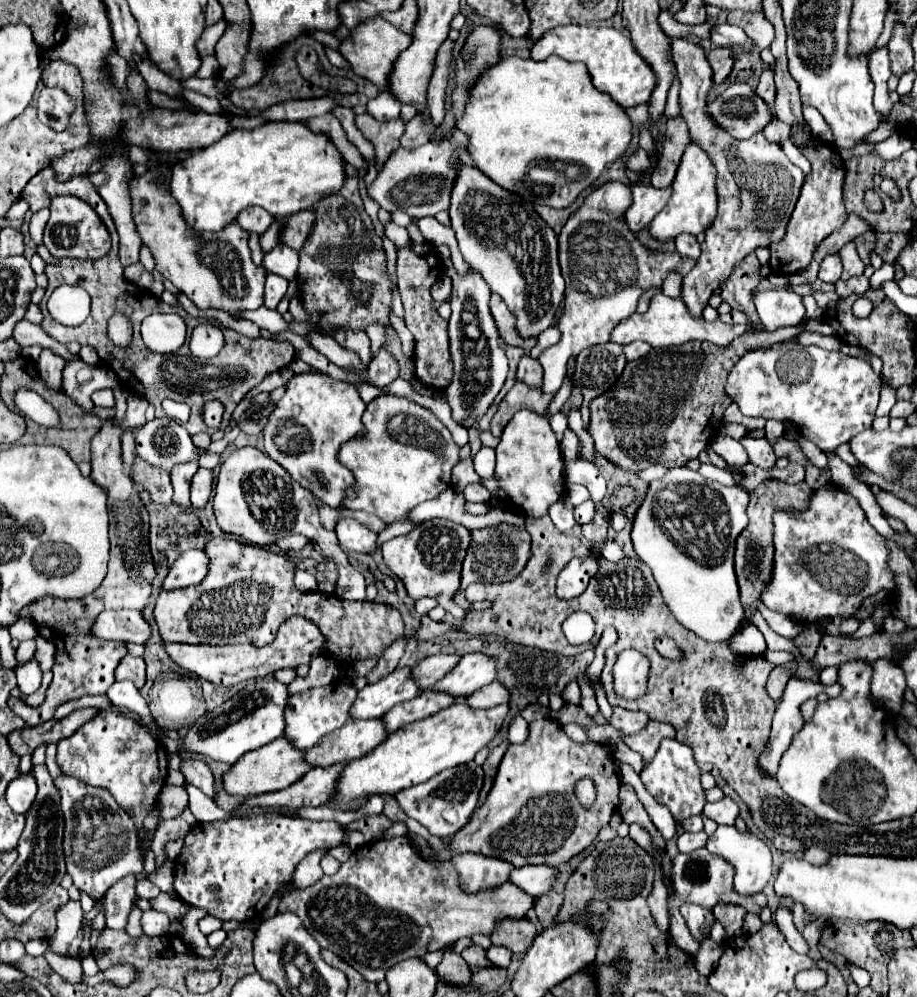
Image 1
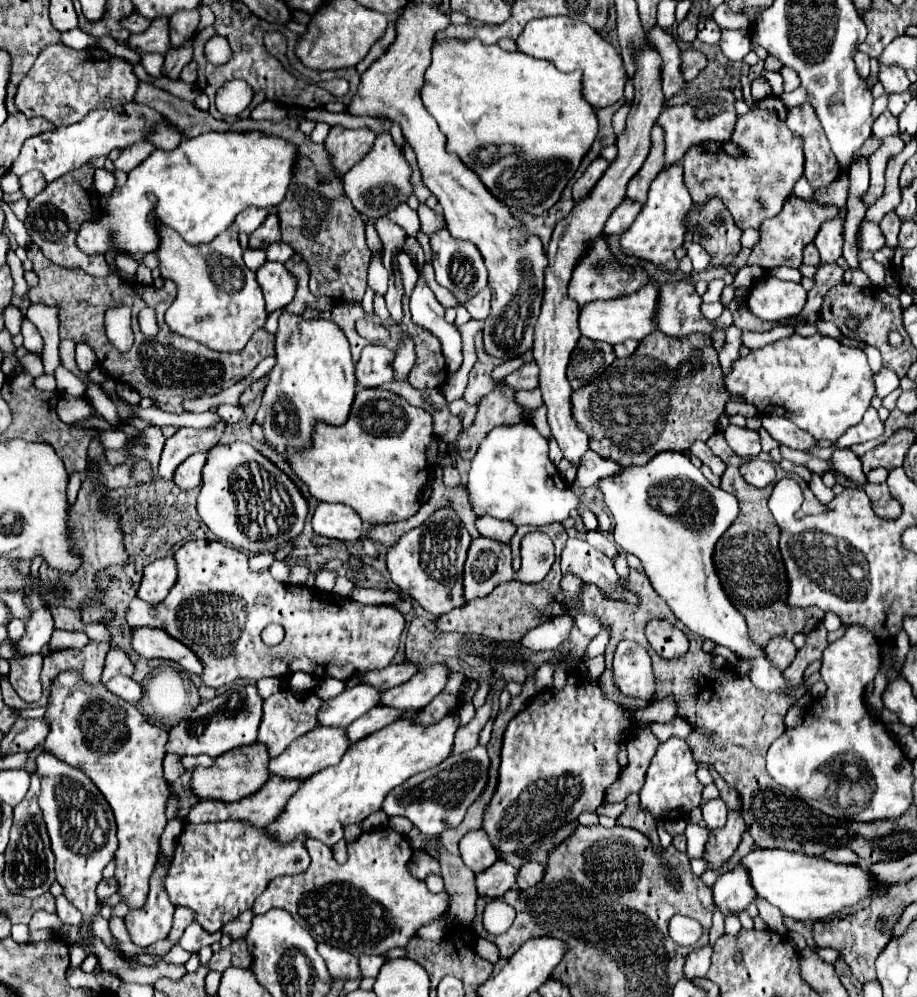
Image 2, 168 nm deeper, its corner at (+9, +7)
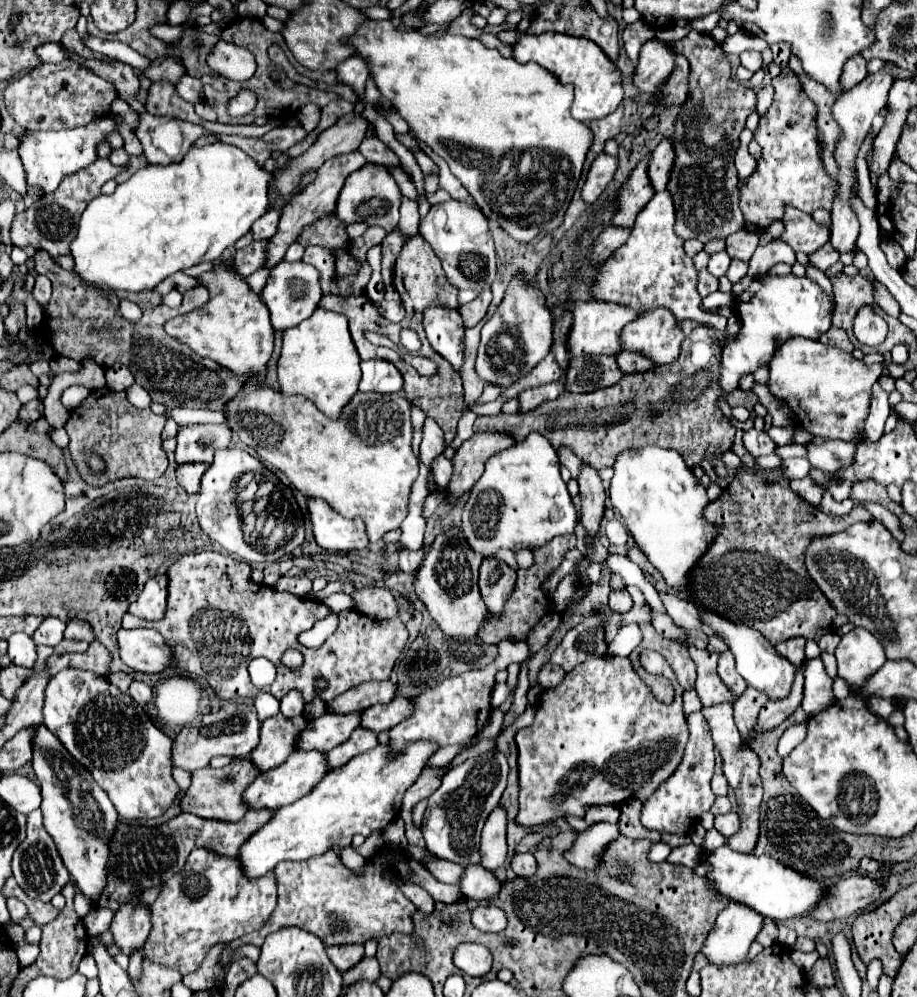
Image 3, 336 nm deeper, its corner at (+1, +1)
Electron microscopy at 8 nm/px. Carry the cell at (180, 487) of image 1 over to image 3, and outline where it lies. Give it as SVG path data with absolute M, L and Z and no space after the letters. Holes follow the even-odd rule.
M190 424L178 430L176 462L212 462L218 448L228 448L232 432L226 424Z

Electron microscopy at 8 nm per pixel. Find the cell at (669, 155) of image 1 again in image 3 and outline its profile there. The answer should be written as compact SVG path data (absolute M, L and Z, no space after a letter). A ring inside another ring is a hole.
M648 156L642 162L638 162L638 166L632 170L630 178L618 190L616 212L614 212L614 218L612 218L612 226L622 226L622 228L632 226L634 220L636 220L636 214L654 196L654 190L648 182L646 164L648 164Z

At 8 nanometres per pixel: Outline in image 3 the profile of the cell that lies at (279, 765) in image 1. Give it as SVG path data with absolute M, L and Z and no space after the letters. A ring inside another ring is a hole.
M236 758L224 768L202 768L192 772L192 784L180 800L182 812L190 812L204 820L224 820L224 822L238 822L246 814L246 804L242 804L242 792L246 786L258 776L258 770L250 760Z

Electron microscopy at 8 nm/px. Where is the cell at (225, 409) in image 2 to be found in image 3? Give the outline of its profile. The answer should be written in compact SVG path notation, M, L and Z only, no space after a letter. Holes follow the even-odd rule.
M168 408L164 415L167 419L173 419L178 425L224 423L226 421L223 411L206 409Z

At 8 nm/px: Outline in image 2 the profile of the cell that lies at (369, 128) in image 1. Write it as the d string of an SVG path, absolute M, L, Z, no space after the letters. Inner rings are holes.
M332 126L326 138L326 150L334 158L336 172L346 174L358 160L362 160L362 156L366 156L374 146L374 138L376 132L370 128L350 130L344 126Z

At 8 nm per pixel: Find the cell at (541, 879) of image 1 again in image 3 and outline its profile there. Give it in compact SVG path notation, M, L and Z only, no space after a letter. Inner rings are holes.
M466 866L464 874L460 878L458 890L464 898L472 900L490 900L500 890L500 880L494 878L492 872L488 872L482 866Z

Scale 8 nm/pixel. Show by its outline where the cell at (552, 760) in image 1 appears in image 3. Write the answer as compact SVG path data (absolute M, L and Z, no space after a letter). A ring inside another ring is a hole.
M610 654L578 664L556 688L544 690L534 722L516 734L520 766L520 812L516 822L534 826L562 818L564 814L582 818L584 806L622 804L628 798L648 800L662 780L670 778L678 768L688 742L682 700L684 689L677 679L674 690L672 706L660 704L632 668L630 658Z

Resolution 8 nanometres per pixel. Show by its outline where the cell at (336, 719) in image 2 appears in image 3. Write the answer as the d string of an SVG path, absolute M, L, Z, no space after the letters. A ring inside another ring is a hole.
M324 714L320 718L314 718L308 722L306 730L302 730L302 734L298 734L298 742L294 742L296 750L320 750L320 752L328 752L334 746L346 742L346 738L350 738L350 732L354 728L360 726L360 714Z

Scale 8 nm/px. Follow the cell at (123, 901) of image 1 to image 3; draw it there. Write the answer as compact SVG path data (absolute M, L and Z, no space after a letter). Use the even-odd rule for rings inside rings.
M134 952L130 956L130 966L128 966L128 974L132 980L140 980L142 978L142 954Z

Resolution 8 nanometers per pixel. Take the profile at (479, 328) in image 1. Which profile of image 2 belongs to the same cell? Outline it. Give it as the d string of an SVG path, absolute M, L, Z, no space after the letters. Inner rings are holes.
M444 228L442 232L436 232L436 234L430 236L430 246L432 246L432 266L434 266L434 272L436 272L436 282L440 286L446 286L454 294L458 304L464 304L466 300L470 300L474 296L474 290L488 284L484 260L478 254L474 244L452 238L450 232Z

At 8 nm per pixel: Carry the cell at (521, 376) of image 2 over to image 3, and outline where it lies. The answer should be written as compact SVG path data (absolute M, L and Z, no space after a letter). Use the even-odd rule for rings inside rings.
M552 382L552 384L546 384L546 386L538 386L538 388L524 390L518 396L520 412L530 412L530 410L538 408L542 402L552 400L552 398L558 398L562 392L566 392L566 386L562 382Z

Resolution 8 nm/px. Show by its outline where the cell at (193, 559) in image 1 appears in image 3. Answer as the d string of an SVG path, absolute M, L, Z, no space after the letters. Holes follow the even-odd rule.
M166 576L150 578L138 600L128 606L128 612L144 620L160 620L166 612Z

